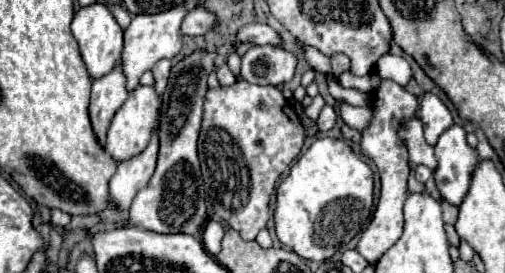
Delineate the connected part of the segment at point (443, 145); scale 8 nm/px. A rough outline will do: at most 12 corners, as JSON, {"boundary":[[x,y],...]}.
{"boundary":[[456,123],[434,145],[438,191],[460,205],[478,163]]}

